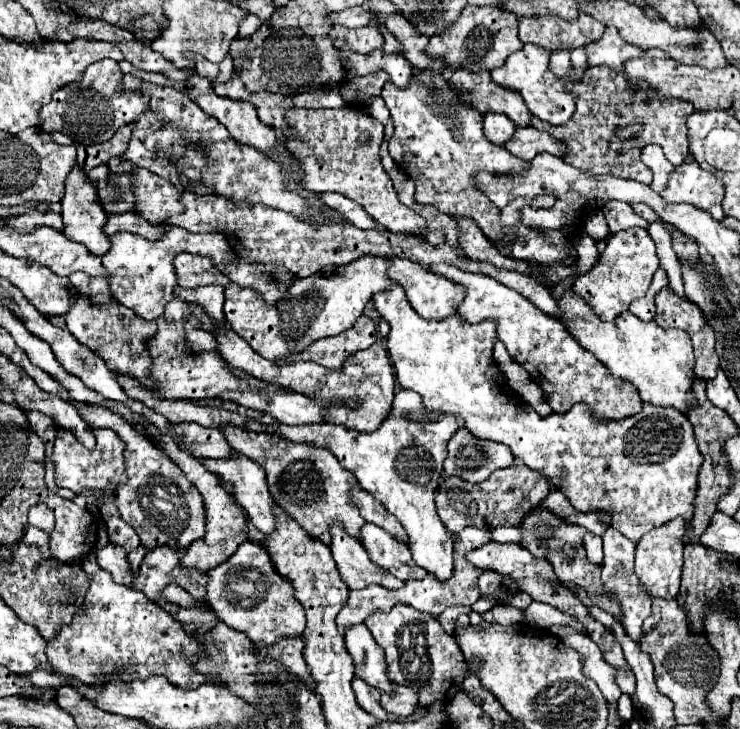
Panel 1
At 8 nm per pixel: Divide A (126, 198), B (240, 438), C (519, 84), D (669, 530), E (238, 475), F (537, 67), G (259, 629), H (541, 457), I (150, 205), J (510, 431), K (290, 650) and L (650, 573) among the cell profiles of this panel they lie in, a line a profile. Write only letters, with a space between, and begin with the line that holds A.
A
B
C F
D L
E
G
H J
I
K

